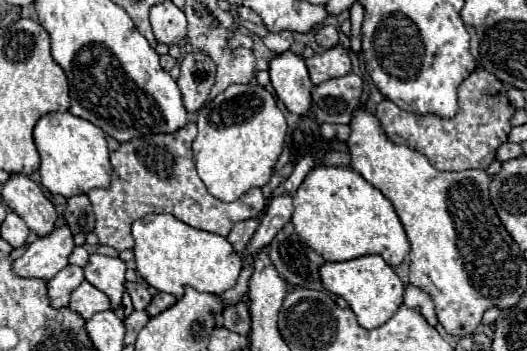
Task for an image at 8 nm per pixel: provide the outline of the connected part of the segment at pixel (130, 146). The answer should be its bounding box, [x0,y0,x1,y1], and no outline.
[88,123,266,251]

